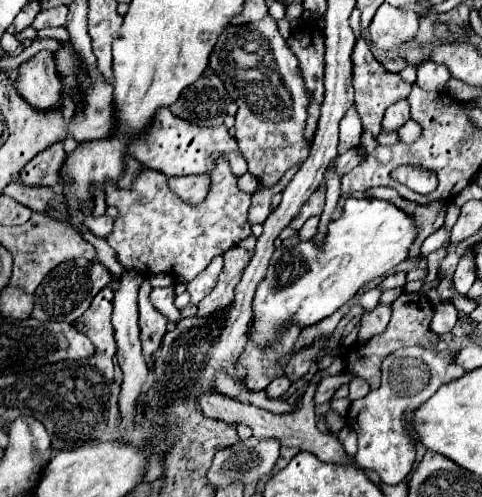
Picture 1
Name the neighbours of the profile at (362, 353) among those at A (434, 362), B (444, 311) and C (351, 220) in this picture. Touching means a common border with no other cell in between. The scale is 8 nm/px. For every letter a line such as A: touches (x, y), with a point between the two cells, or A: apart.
A: touches (391, 354)
B: touches (430, 322)
C: apart

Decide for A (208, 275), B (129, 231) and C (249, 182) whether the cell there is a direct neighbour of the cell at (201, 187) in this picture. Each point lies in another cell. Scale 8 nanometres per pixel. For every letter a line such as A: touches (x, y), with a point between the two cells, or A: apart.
A: apart
B: touches (182, 199)
C: apart

